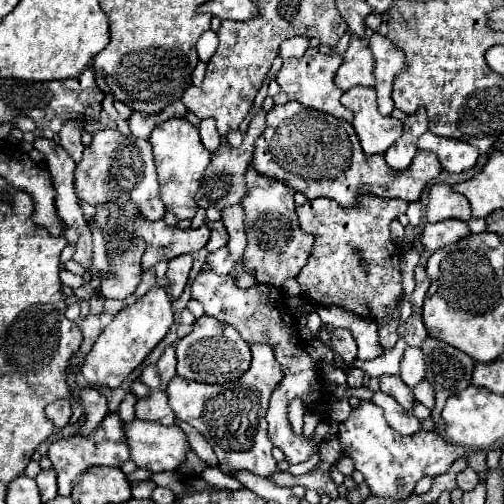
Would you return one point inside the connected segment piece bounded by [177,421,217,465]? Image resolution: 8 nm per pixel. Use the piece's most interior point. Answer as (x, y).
(197, 442)

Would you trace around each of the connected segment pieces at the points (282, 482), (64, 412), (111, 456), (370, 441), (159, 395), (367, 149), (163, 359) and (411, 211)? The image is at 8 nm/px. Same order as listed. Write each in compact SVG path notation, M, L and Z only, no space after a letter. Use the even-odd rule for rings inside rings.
M277 471L277 473L273 473L273 477L269 477L275 485L279 485L279 487L293 487L293 485L297 485L297 479L295 477L291 477L289 473L281 473L281 471Z
M57 399L51 405L47 405L45 413L57 427L65 427L71 417L71 403L69 403L69 399Z
M109 413L103 423L97 427L97 431L91 437L65 437L49 445L47 457L53 463L53 469L57 473L57 485L59 485L59 495L69 495L73 489L73 481L79 473L93 465L109 465L109 467L121 467L125 461L131 459L129 455L129 445L125 437L125 423L121 421L119 413Z
M361 401L359 407L351 411L349 419L340 423L337 436L343 453L347 453L353 459L355 469L363 473L365 483L371 489L371 495L377 497L401 501L413 493L415 483L423 475L437 477L445 473L451 467L451 463L459 457L467 457L469 467L473 467L479 473L479 477L485 479L485 469L487 469L485 451L473 451L459 445L449 445L443 441L439 433L431 433L431 431L419 431L413 437L401 435L385 421L381 407L373 405L371 401Z
M161 389L153 391L145 399L139 399L135 405L135 415L137 415L137 419L155 421L161 425L173 425L175 423L175 413L167 403L167 393Z
M353 87L349 91L343 93L341 103L353 111L355 119L353 119L353 127L357 131L359 143L363 147L365 155L373 155L373 153L385 153L403 133L403 123L399 119L393 117L383 117L377 111L377 101L375 101L375 89L373 87Z
M169 345L163 351L163 355L159 357L159 361L157 361L157 369L161 373L161 383L163 383L161 389L165 389L167 383L171 381L171 377L175 375L175 365L177 365L177 361L175 361L175 345Z
M413 201L409 203L409 209L405 213L409 217L409 223L411 227L417 227L421 223L421 217L423 217L423 201Z

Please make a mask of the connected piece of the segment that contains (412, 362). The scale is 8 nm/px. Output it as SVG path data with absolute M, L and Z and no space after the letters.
M407 347L401 359L401 379L413 389L419 381L425 379L425 361L419 347Z

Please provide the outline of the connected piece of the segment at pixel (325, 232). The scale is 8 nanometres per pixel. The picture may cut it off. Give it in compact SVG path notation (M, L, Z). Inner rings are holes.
M367 193L357 197L357 205L349 207L349 209L333 203L331 199L313 199L313 201L307 201L303 207L297 207L297 217L299 217L301 229L305 229L305 233L311 233L315 237L311 257L309 257L307 265L295 277L297 283L301 285L301 295L309 303L313 301L315 305L337 305L359 317L367 317L367 319L375 319L375 321L383 321L385 317L391 315L391 319L379 327L379 343L383 349L391 349L399 337L397 335L399 299L403 295L403 285L401 285L401 273L395 263L395 257L401 257L401 247L391 241L389 223L393 219L397 219L401 213L405 213L405 209L407 209L407 201L383 199L383 197L375 197L375 195L367 195ZM357 261L365 261L369 265L367 277L363 277L363 273L357 271Z

